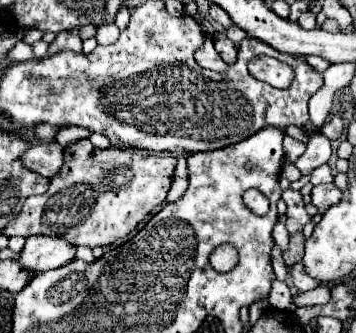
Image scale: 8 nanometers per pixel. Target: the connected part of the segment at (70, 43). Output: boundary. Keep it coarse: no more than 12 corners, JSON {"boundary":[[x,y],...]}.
{"boundary":[[61,31],[49,45],[47,55],[61,51],[81,53],[81,37]]}

